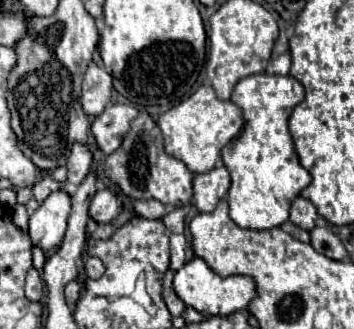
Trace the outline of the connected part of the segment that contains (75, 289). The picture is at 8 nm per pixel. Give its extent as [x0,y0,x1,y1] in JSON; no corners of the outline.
[64,281,80,309]

